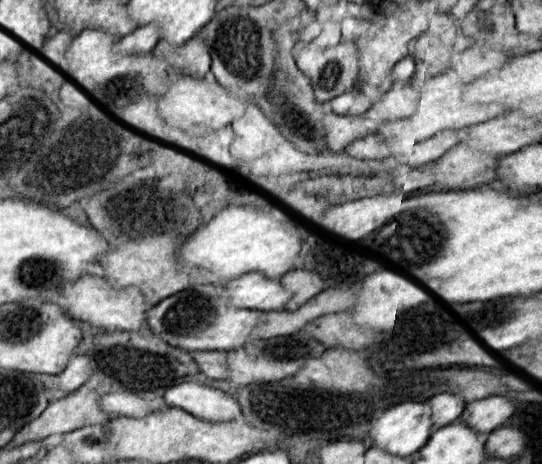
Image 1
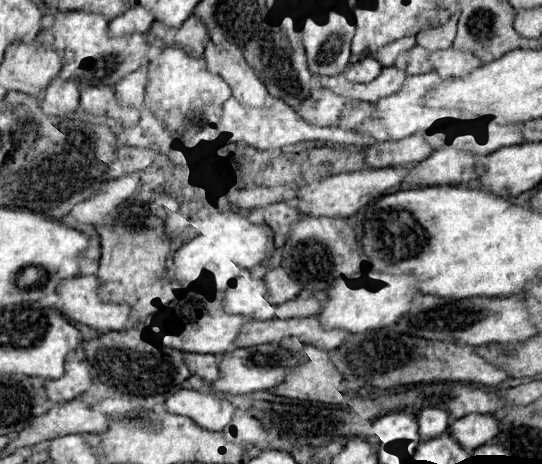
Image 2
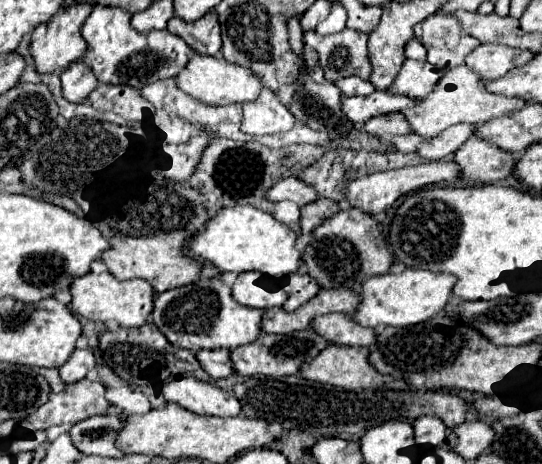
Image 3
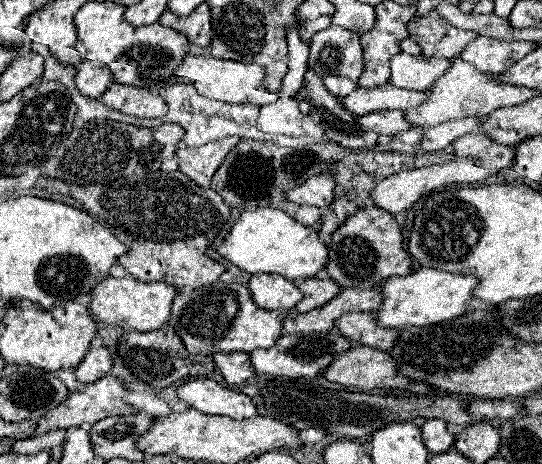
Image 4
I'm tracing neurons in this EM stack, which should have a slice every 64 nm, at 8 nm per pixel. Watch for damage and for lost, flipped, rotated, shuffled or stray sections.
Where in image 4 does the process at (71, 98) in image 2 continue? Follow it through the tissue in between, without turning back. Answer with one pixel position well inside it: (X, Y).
(93, 79)

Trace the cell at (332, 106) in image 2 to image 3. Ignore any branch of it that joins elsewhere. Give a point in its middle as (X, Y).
(359, 110)

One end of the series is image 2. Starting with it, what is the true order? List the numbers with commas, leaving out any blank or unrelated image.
2, 1, 3, 4

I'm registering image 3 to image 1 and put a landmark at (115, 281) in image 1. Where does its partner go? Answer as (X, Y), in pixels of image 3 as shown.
(113, 277)

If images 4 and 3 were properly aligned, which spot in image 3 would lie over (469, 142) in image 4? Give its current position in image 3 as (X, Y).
(481, 145)

